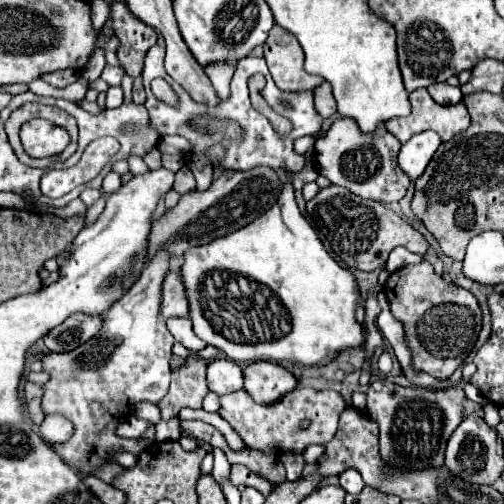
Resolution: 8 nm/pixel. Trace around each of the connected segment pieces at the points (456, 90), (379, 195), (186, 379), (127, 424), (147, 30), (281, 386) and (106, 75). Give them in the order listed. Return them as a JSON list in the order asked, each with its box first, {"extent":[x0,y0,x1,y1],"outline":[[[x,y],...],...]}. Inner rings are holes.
[{"extent":[428,83,462,105],"outline":[[[434,83],[428,87],[428,93],[438,105],[454,105],[462,101],[460,87],[450,87],[448,83]]]},{"extent":[314,117,410,203],"outline":[[[340,117],[332,127],[314,143],[314,163],[320,175],[332,185],[340,185],[358,197],[366,197],[380,203],[400,201],[410,185],[410,177],[398,167],[400,141],[380,125],[374,133],[358,133],[358,125]]]},{"extent":[158,355,208,419],"outline":[[[190,355],[190,357],[186,357],[182,367],[172,369],[170,373],[172,373],[170,389],[164,395],[164,399],[158,401],[162,419],[178,417],[178,411],[182,407],[192,407],[192,409],[202,407],[202,399],[208,393],[204,359]]]},{"extent":[116,415,150,439],"outline":[[[128,415],[126,419],[122,419],[122,421],[118,423],[116,435],[122,435],[122,437],[126,437],[126,439],[136,439],[136,437],[140,437],[148,427],[150,427],[148,421],[140,421],[138,417]]]},{"extent":[110,1,158,73],"outline":[[[122,1],[110,3],[110,17],[112,17],[112,31],[120,39],[118,59],[126,59],[126,63],[122,65],[128,71],[132,71],[130,59],[134,59],[134,73],[142,73],[144,57],[158,39],[156,31],[148,25],[142,25],[142,21],[130,15],[130,11],[126,9],[126,3]]]},{"extent":[242,361,298,405],"outline":[[[254,361],[242,369],[244,389],[256,403],[270,405],[298,385],[298,377],[286,367],[270,361]]]},{"extent":[100,65,124,87],"outline":[[[106,65],[100,77],[114,87],[114,85],[120,85],[120,81],[122,81],[122,77],[124,77],[124,71],[122,71],[120,67],[108,67],[108,65]]]}]

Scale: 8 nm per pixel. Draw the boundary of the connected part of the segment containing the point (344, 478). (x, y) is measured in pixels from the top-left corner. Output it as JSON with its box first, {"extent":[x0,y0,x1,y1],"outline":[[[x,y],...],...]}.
{"extent":[340,469,364,493],"outline":[[[348,469],[348,473],[342,473],[340,475],[340,487],[346,491],[346,493],[360,493],[364,489],[364,481],[360,477],[360,473],[356,473],[356,469]]]}

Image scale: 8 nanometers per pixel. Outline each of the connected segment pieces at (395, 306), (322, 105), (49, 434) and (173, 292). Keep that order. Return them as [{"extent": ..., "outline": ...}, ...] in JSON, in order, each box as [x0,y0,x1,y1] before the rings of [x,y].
[{"extent":[384,261,482,379],"outline":[[[428,261],[392,273],[384,283],[384,295],[392,315],[404,325],[404,341],[410,347],[414,369],[436,379],[448,379],[464,363],[476,343],[474,337],[482,313],[478,299],[458,285],[448,285],[434,273]]]},{"extent":[314,83,336,117],"outline":[[[322,83],[314,89],[314,107],[318,111],[318,115],[322,117],[330,117],[332,113],[336,113],[334,109],[334,97],[330,97],[330,83]]]},{"extent":[39,415,74,445],"outline":[[[46,415],[44,423],[39,426],[39,434],[50,445],[66,443],[74,435],[74,425],[62,415]]]},{"extent":[162,271,188,317],"outline":[[[178,271],[168,273],[162,285],[162,317],[188,317],[186,295],[182,281],[178,279]]]}]

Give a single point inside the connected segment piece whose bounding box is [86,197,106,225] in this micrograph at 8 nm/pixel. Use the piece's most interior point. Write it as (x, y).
(92, 214)

